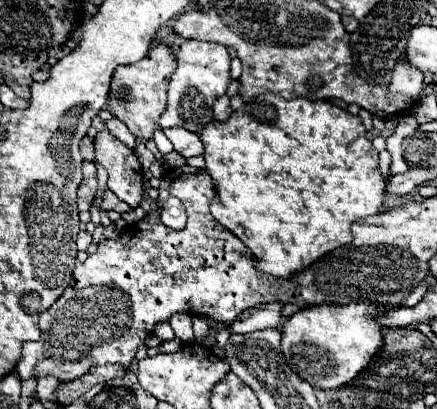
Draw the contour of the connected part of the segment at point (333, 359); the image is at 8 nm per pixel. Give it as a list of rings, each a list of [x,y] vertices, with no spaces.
[[[353,303],[353,305],[317,305],[317,307],[307,307],[307,309],[293,313],[281,325],[281,335],[283,335],[281,349],[283,349],[283,355],[289,363],[289,367],[303,381],[307,381],[313,389],[337,389],[337,387],[349,383],[383,345],[381,325],[375,321],[377,313],[383,313],[383,311],[385,309],[381,309],[377,305]]]

